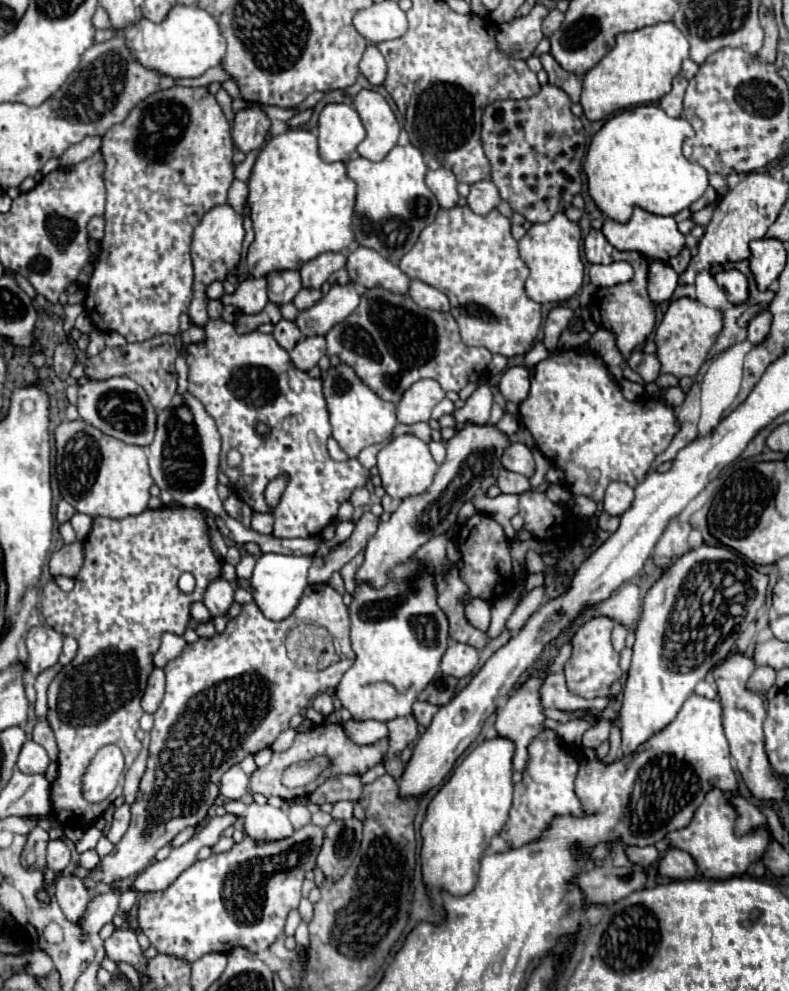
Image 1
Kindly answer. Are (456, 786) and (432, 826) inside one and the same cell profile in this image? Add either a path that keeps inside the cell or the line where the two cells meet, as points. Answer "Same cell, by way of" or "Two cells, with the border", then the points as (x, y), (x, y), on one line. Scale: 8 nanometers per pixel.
Same cell, by way of (443, 805)

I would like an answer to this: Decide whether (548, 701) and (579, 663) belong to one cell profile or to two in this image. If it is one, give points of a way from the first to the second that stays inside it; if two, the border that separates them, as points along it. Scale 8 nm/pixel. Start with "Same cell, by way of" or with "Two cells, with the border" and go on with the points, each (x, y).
Two cells, with the border (571, 641), (573, 646), (572, 655), (564, 666), (568, 690), (572, 694), (577, 694), (588, 700), (608, 697)

